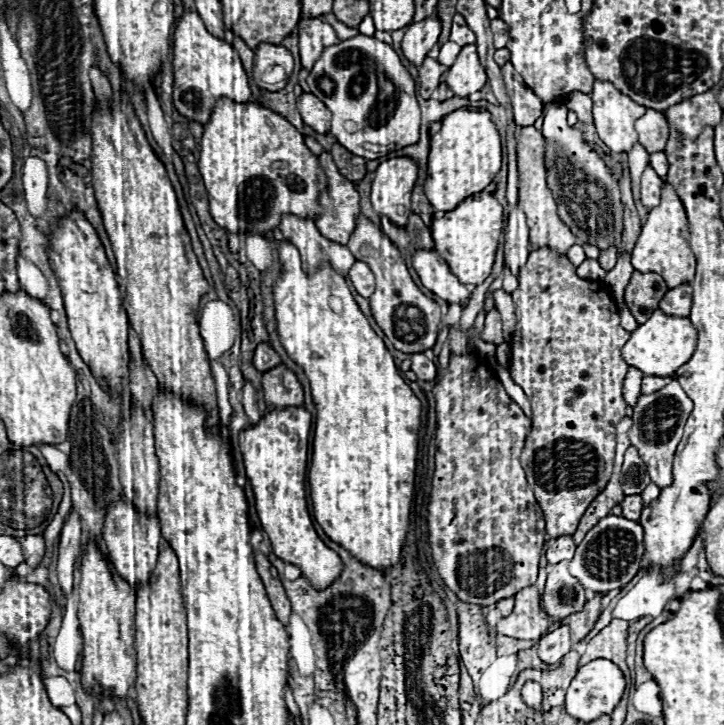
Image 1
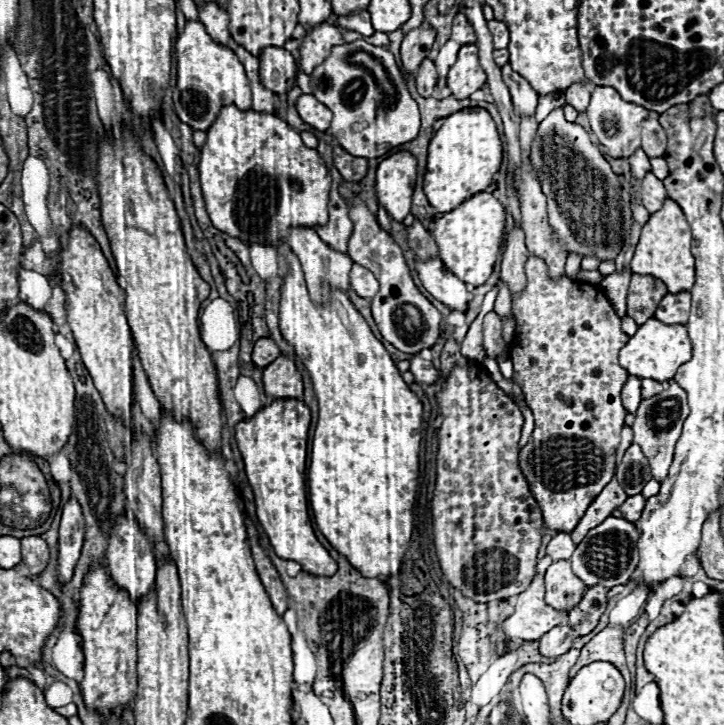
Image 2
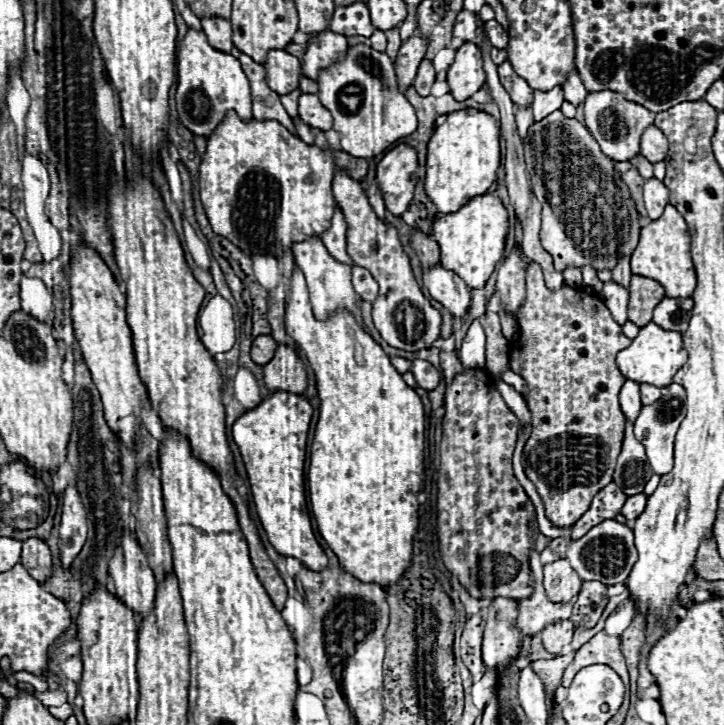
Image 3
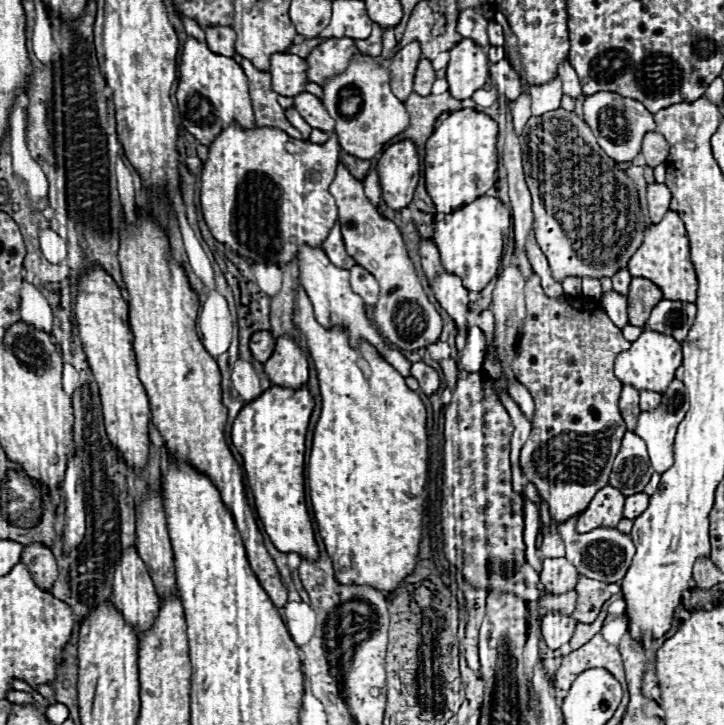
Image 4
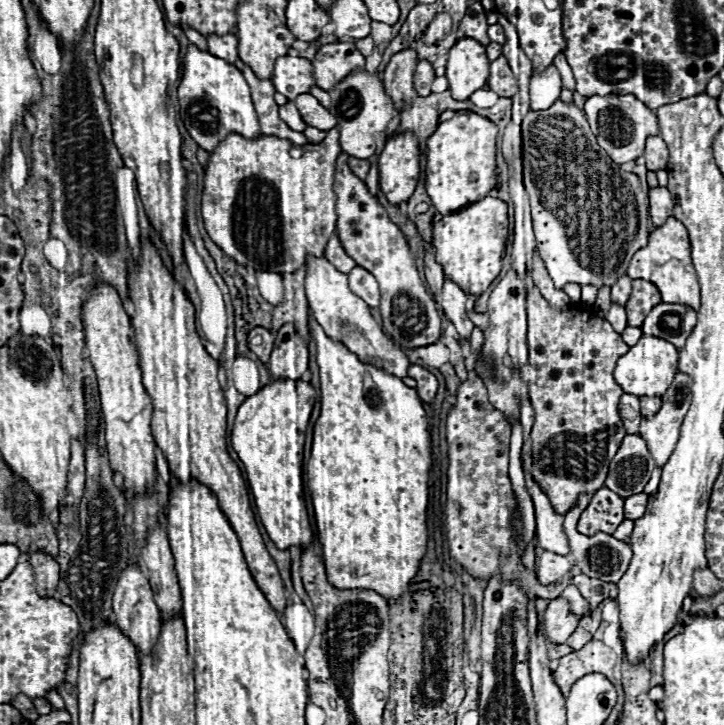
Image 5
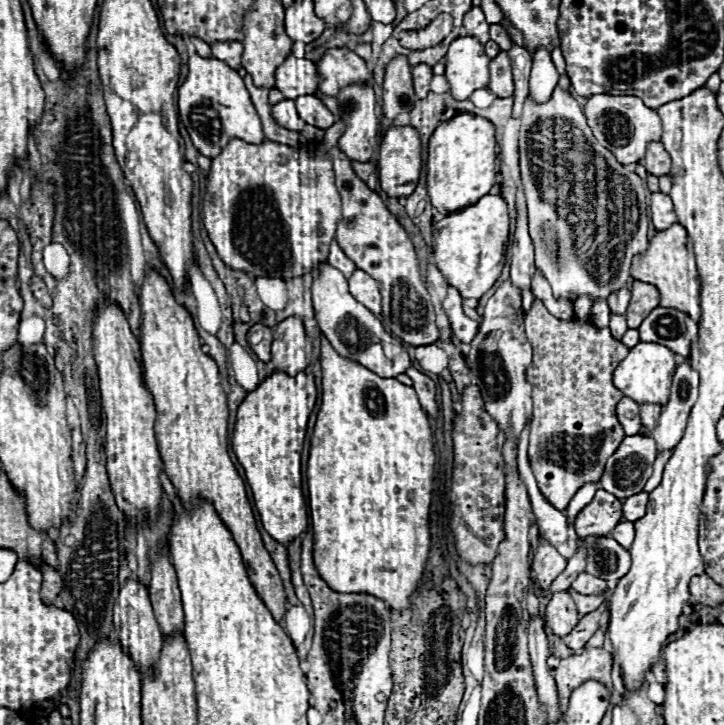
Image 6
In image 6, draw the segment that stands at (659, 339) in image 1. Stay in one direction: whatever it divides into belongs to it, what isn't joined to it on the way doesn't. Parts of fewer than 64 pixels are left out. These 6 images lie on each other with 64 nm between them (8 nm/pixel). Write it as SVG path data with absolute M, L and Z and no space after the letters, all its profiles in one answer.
M638 342L630 348L628 356L620 362L614 370L614 386L624 394L630 396L638 404L666 404L670 400L670 384L676 368L676 354L662 344L654 342Z

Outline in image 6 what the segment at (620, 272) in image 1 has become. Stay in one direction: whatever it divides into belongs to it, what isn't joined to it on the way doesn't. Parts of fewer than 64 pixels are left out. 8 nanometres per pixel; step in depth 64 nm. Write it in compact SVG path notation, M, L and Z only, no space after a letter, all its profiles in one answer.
M612 314L612 316L610 316L610 332L612 332L614 340L622 340L622 336L624 336L626 330L628 330L628 326L626 326L626 318L624 318L624 316L616 316L616 314Z

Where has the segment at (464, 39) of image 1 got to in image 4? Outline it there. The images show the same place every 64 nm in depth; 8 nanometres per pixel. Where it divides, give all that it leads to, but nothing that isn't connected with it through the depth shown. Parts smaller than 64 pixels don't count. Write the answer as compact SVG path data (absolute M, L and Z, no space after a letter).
M478 4L478 6L468 8L468 10L464 10L464 12L460 14L456 32L458 32L462 38L470 38L470 40L474 40L476 44L488 46L486 26L488 26L488 20L482 16L482 6Z

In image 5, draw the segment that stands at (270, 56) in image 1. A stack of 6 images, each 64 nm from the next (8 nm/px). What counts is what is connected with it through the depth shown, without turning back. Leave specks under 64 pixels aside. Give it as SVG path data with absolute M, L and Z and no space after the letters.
M282 56L276 60L272 84L276 92L294 100L300 94L308 94L314 88L314 68L312 62L298 56Z

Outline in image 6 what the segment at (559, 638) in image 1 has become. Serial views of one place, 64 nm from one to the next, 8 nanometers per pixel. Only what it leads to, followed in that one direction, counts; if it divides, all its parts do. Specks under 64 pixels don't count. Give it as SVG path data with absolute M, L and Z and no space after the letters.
M554 592L546 606L546 622L556 636L566 636L578 624L578 612L568 592Z

